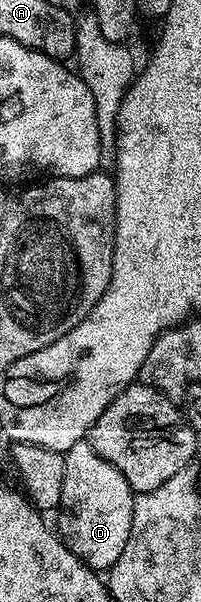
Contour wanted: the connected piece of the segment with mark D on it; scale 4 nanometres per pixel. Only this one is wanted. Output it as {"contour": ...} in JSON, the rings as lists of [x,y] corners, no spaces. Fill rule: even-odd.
{"contour":[[[90,440],[73,443],[63,458],[65,479],[61,482],[57,532],[69,551],[73,551],[84,565],[96,571],[110,571],[113,563],[121,559],[125,543],[129,543],[137,494],[113,463],[101,459],[97,451],[93,451]]]}

